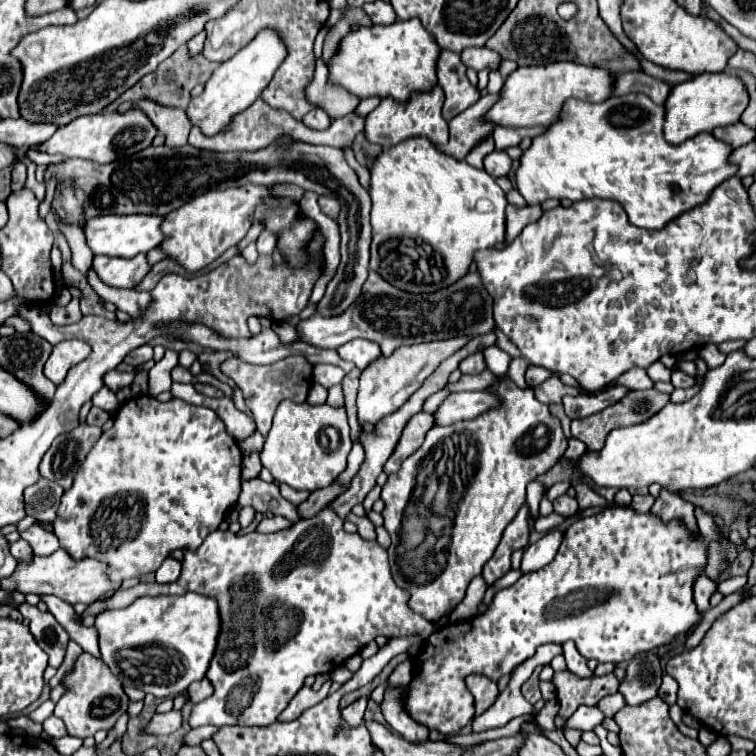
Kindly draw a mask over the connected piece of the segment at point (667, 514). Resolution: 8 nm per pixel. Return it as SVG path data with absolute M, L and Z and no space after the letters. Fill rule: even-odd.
M661 490L659 498L655 500L651 510L657 512L663 520L681 518L689 530L697 530L697 522L695 522L695 516L693 516L693 504L683 500L679 492Z

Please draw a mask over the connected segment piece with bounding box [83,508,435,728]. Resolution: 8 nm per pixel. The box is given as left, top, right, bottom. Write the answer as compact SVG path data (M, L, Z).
M323 508L317 516L297 522L289 530L275 534L259 532L221 532L215 530L205 538L201 548L185 550L183 572L173 584L137 584L129 590L117 592L113 598L95 602L83 616L99 614L103 610L125 608L135 598L141 596L161 596L161 594L187 594L195 592L201 596L211 596L219 602L221 612L221 636L217 652L211 660L207 678L215 692L193 706L189 716L189 726L269 726L277 722L277 716L287 708L291 698L299 692L307 676L331 674L335 668L343 666L347 658L359 654L377 636L399 638L399 636L419 636L427 640L435 628L429 620L415 614L407 602L407 590L399 588L389 570L387 550L377 542L363 540L359 534L347 534L343 530L343 520L329 508Z

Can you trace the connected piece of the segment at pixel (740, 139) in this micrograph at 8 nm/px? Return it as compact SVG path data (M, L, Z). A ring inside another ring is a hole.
M737 122L737 124L731 124L731 126L719 126L719 128L713 130L713 136L731 144L733 148L755 140L755 132L749 126L745 126L743 122Z

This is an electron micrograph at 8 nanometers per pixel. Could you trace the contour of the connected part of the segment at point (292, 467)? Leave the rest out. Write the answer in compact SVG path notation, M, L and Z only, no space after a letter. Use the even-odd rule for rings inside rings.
M283 400L275 412L273 428L269 436L265 438L265 446L261 452L261 464L271 470L277 484L285 482L293 486L295 490L319 490L329 486L345 468L347 468L347 454L351 452L351 436L349 436L349 424L345 408L331 408L329 404L311 406L311 404L297 404L293 400Z

